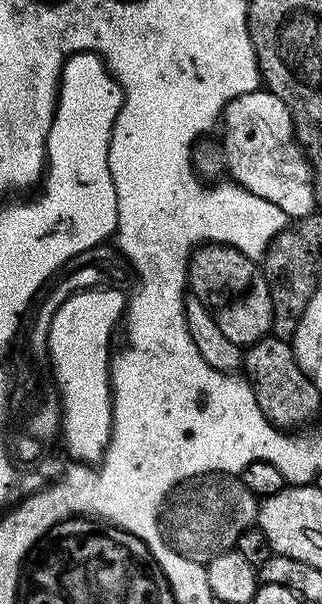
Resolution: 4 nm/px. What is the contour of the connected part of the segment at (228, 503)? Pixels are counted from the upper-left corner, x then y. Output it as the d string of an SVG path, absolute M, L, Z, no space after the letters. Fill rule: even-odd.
M210 472L207 476L186 480L170 495L163 512L163 532L169 547L183 554L183 558L191 558L191 562L207 566L219 554L236 549L239 534L256 525L258 507L259 497L251 494L251 490L247 490L240 475Z

